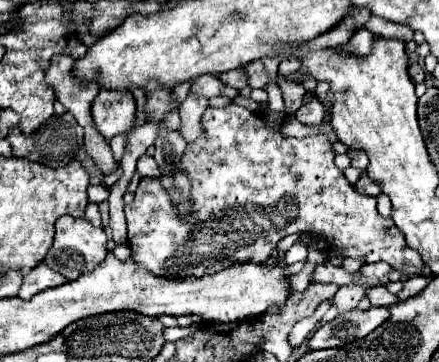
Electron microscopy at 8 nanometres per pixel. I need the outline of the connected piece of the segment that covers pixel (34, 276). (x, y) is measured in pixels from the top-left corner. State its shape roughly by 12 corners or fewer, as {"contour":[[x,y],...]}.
{"contour":[[43,262],[31,268],[19,290],[27,300],[65,284],[65,276]]}

